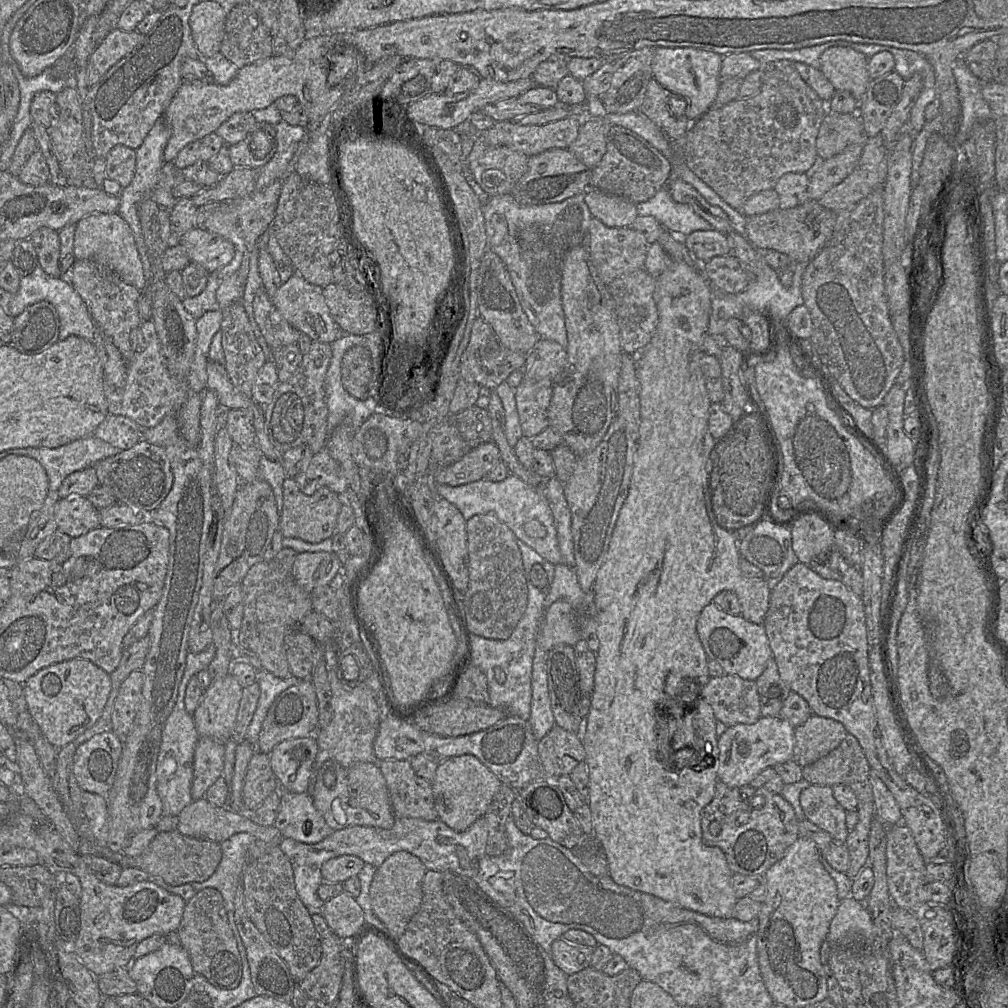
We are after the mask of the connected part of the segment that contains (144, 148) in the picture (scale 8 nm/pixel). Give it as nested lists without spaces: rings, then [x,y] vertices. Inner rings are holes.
[[[160,117],[147,133],[142,144],[135,150],[136,151],[136,167],[134,177],[131,183],[123,188],[120,196],[120,204],[117,213],[126,221],[129,225],[134,241],[139,253],[139,257],[143,267],[143,273],[147,280],[147,286],[152,282],[152,269],[151,262],[148,257],[147,247],[144,241],[140,220],[138,216],[139,204],[153,191],[156,187],[161,173],[161,168],[164,162],[164,149],[171,136],[171,127],[165,121],[164,117]]]

